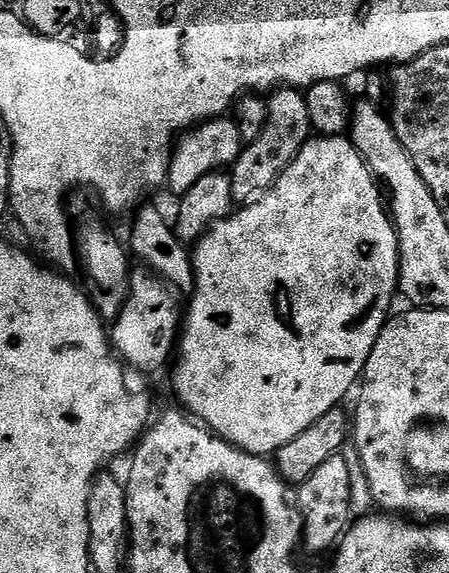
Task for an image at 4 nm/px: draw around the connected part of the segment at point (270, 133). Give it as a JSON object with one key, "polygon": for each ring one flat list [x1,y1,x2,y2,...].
{"polygon":[[286,86,274,89,266,101,269,118,265,118,265,130,261,130,261,138,246,145,238,160,229,168,233,198,239,206,246,205,270,190,313,136,308,103,300,89]]}

